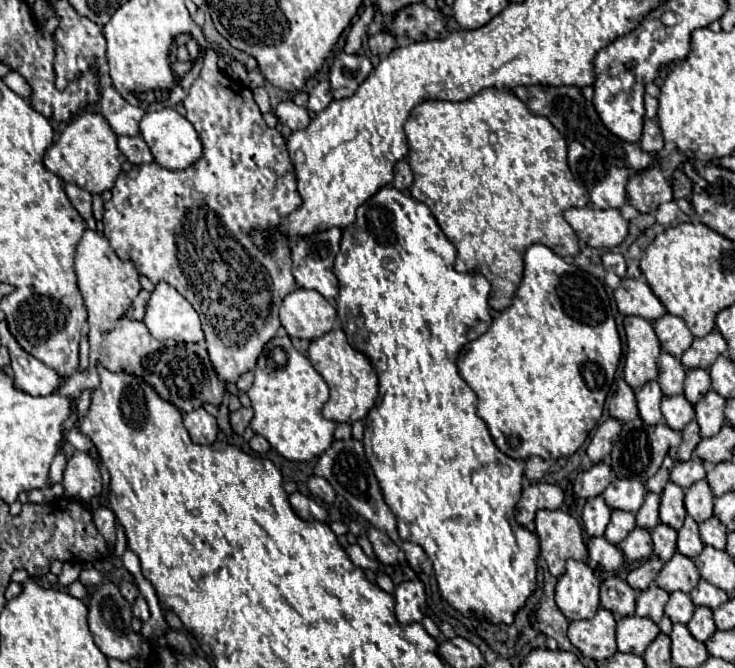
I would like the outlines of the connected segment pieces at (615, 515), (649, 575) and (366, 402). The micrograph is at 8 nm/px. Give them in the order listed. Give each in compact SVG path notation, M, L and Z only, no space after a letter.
M612 510L612 520L606 526L606 540L610 540L612 544L618 544L622 538L626 538L632 530L636 528L636 518L632 512L624 512L624 510Z
M648 562L640 564L638 568L634 568L634 570L628 574L628 578L626 578L626 582L628 582L634 590L646 590L646 588L652 584L652 580L654 580L654 572L652 572L652 568L650 568Z
M336 328L328 332L326 336L310 342L308 360L312 362L314 370L326 380L330 388L330 398L322 410L324 418L334 420L334 422L348 422L348 424L362 420L368 414L368 410L374 406L374 400L378 398L378 376L368 356L362 352L356 352L348 344L344 330Z

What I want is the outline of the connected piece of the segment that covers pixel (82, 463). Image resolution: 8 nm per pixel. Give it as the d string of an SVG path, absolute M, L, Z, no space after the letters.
M74 452L68 458L68 466L64 472L64 496L80 500L80 502L88 502L96 496L100 496L102 492L102 478L98 472L98 466L92 462L90 456L86 456L84 452Z

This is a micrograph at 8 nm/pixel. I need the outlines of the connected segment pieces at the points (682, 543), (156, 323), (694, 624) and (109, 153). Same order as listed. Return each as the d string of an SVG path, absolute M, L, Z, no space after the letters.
M686 516L684 526L678 530L678 552L690 558L696 558L702 552L704 544L698 536L698 524L692 516Z
M166 282L156 284L146 308L144 324L158 340L172 338L178 342L204 342L204 330L196 310Z
M698 606L696 612L694 612L694 616L692 616L692 620L688 622L688 630L690 630L690 634L696 640L706 642L716 632L712 610L708 606Z
M84 112L72 118L60 138L46 150L44 166L64 182L76 184L90 194L102 194L114 186L114 180L122 170L120 158L124 158L124 154L118 150L116 134L106 118L96 112Z

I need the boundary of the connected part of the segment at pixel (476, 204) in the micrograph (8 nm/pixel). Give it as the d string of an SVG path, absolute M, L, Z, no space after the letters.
M486 88L480 94L476 94L474 98L462 100L462 102L448 102L448 100L428 100L418 104L412 112L410 118L404 124L404 132L406 132L406 140L408 140L408 164L414 172L414 184L410 188L412 198L416 198L418 202L426 204L430 208L430 212L434 214L438 226L442 228L442 232L446 234L446 238L456 246L458 256L456 256L456 264L454 270L456 272L480 272L490 284L492 284L492 296L504 296L504 298L512 298L522 282L522 272L524 272L524 250L530 244L546 244L552 252L556 252L558 256L566 258L566 256L576 256L580 252L578 246L578 236L576 232L570 228L570 224L562 218L566 208L572 206L586 206L588 204L588 194L584 188L580 188L576 184L576 180L570 174L570 168L566 164L566 140L562 138L562 134L550 124L550 120L546 120L544 116L534 116L526 104L522 104L522 100L518 100L518 96L510 90L498 90L498 88Z

